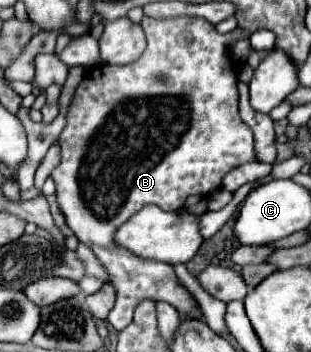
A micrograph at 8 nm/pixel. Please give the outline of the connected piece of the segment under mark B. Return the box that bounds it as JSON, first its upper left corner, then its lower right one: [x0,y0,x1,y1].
[51,17,257,329]

